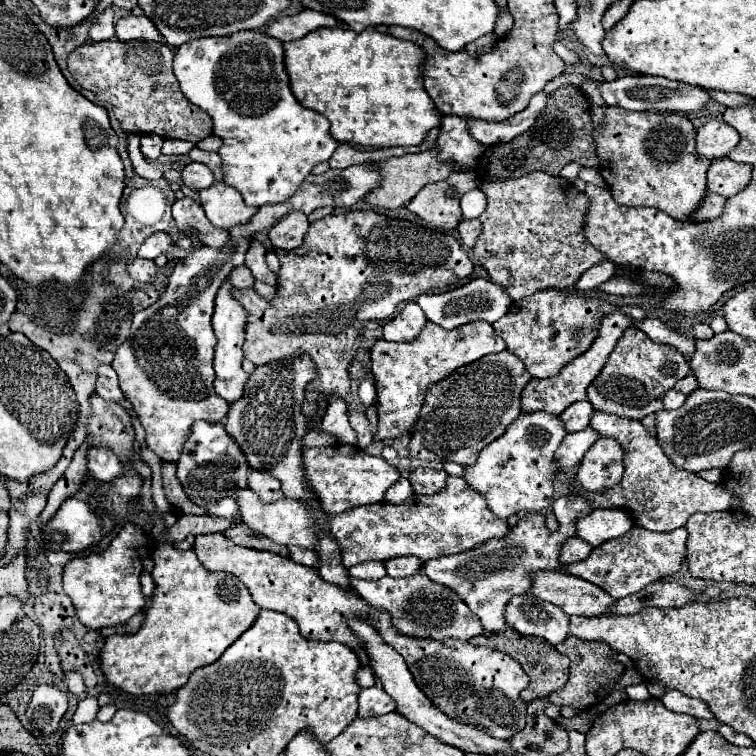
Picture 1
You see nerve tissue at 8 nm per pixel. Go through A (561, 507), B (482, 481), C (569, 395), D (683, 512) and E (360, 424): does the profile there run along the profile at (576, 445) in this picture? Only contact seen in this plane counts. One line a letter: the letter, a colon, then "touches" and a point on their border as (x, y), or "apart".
A: apart
B: touches (555, 453)
C: apart
D: touches (594, 430)
E: apart

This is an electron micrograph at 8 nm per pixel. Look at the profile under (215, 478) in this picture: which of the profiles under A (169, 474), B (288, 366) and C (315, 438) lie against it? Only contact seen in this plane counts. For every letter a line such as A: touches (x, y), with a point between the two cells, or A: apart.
A: touches (185, 492)
B: touches (238, 445)
C: apart

